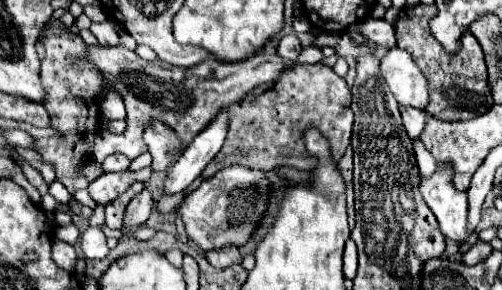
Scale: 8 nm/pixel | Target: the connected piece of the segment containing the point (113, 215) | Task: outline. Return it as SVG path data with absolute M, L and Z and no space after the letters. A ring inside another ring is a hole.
M135 182L125 194L121 194L117 200L109 202L105 206L105 218L107 218L107 226L109 228L115 228L115 230L121 230L123 228L123 214L125 214L125 208L127 204L133 200L133 196L137 196L145 186L141 182Z

